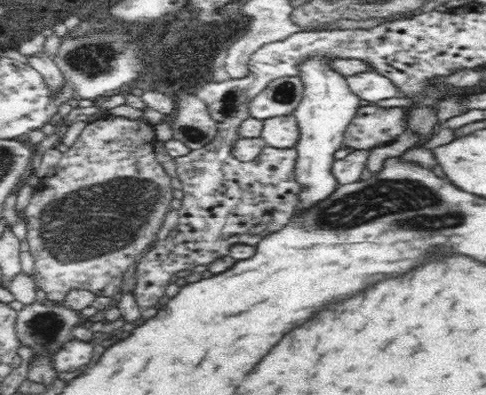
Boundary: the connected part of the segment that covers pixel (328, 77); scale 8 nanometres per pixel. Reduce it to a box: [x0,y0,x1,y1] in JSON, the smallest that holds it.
[291,59,363,219]

